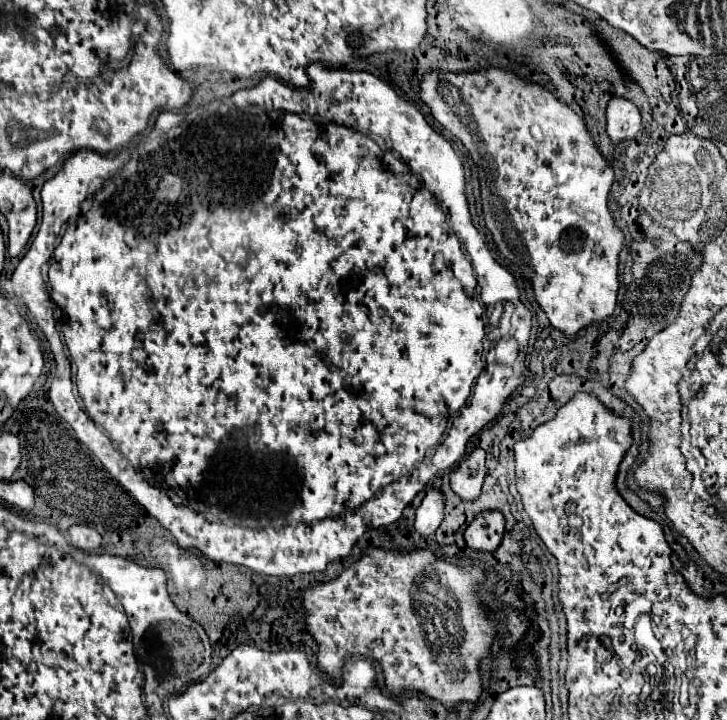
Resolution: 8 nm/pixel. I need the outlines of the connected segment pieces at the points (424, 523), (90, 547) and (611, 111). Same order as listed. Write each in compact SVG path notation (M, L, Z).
M430 489L416 511L416 531L422 537L430 537L444 517L444 497L438 489Z
M72 525L70 529L70 539L72 539L72 545L82 549L82 551L94 551L100 547L100 533L92 527L86 527L86 525Z
M614 97L608 103L606 119L608 119L608 135L612 141L634 139L636 133L640 131L640 111L632 101L624 97Z

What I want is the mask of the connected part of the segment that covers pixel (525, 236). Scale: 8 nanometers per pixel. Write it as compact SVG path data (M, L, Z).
M498 67L474 73L428 71L420 83L420 99L430 107L432 117L468 149L478 167L484 223L500 253L520 265L532 283L534 297L550 325L564 335L576 335L580 329L610 317L616 307L618 255L624 233L616 227L608 207L614 169L596 147L586 121L548 89Z

